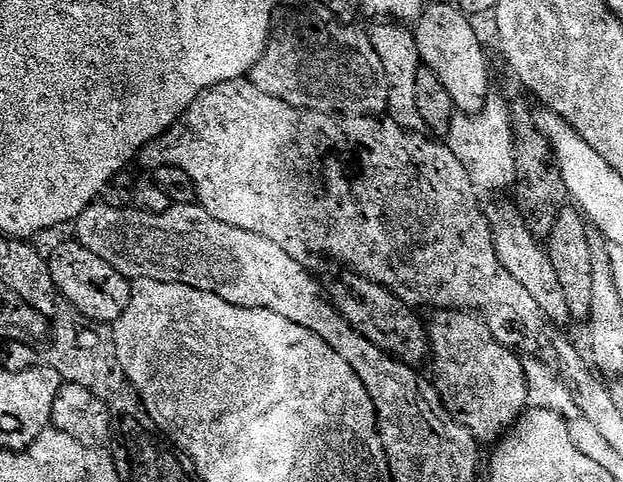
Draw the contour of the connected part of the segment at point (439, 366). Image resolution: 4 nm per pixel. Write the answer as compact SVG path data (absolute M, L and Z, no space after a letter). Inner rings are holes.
M441 309L436 310L433 315L431 323L429 321L427 325L428 342L433 345L433 350L431 352L433 358L425 364L426 370L429 371L431 377L431 379L429 378L430 386L438 393L440 403L442 403L446 411L449 412L449 414L454 417L463 428L469 429L476 442L479 442L480 444L491 443L490 445L498 444L499 441L507 435L515 422L519 420L520 415L523 414L529 405L529 381L527 379L524 360L516 352L508 349L497 340L493 331L491 331L489 325L485 321L485 318L478 312ZM447 351L471 351L471 355L447 355Z

